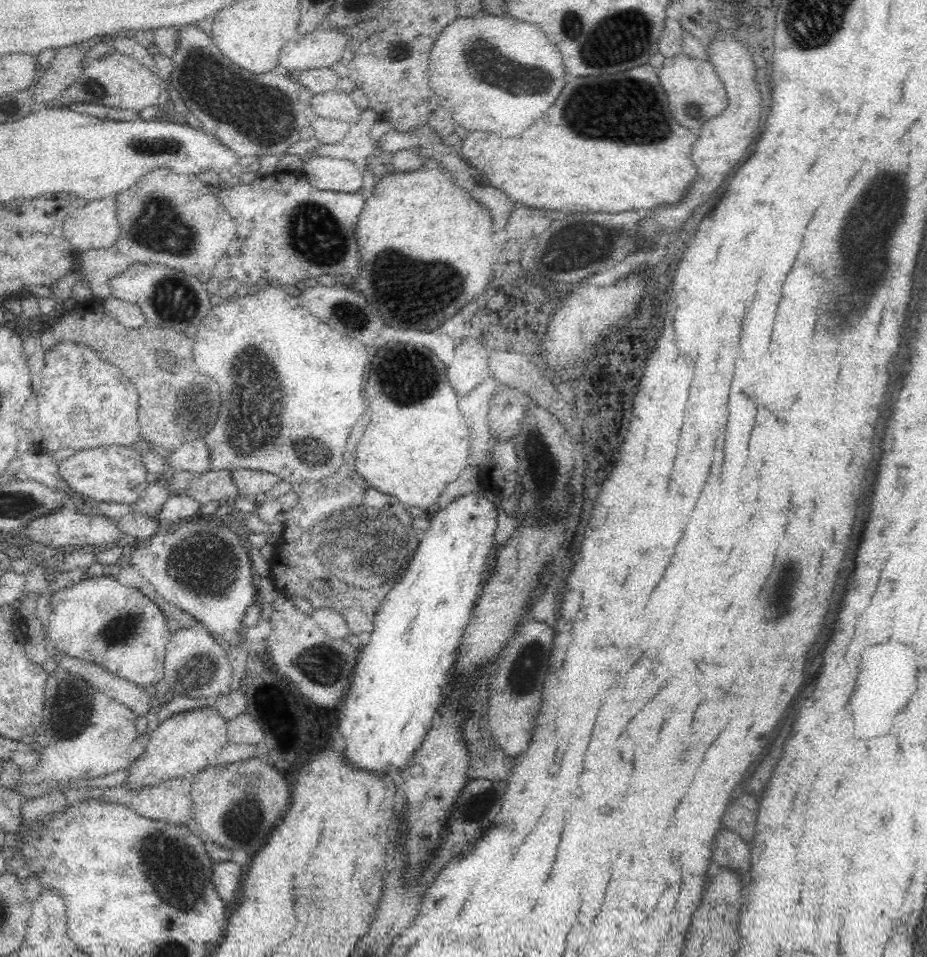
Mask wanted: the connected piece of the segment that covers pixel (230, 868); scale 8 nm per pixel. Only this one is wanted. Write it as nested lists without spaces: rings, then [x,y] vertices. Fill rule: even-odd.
[[[232,860],[216,862],[212,866],[212,884],[218,896],[224,901],[227,912],[231,911],[232,904],[238,897],[245,867],[241,867]]]

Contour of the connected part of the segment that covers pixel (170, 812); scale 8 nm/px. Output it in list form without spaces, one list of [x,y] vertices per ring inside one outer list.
[[[190,778],[168,779],[156,788],[129,792],[124,785],[108,788],[98,799],[132,806],[141,817],[168,824],[188,824],[192,816],[192,783]]]

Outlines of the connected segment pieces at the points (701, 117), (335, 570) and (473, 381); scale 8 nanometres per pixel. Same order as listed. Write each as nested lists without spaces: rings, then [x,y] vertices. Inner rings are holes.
[[[682,52],[666,58],[658,76],[666,91],[672,116],[697,136],[706,121],[715,119],[729,105],[724,83],[710,60],[693,59]]]
[[[340,468],[320,482],[308,481],[292,486],[292,491],[298,495],[298,503],[284,513],[286,526],[280,537],[273,541],[268,578],[286,598],[300,596],[314,609],[328,608],[339,612],[350,634],[372,634],[373,622],[382,601],[403,577],[407,566],[412,564],[420,542],[421,534],[413,530],[407,508],[396,498],[370,487],[354,468]]]
[[[466,339],[456,348],[454,362],[448,368],[448,380],[454,392],[466,396],[490,376],[488,352],[476,339]]]

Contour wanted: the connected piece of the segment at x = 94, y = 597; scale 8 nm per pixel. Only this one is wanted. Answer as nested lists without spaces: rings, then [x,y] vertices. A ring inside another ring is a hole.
[[[107,573],[94,579],[56,590],[48,598],[48,631],[58,650],[80,660],[86,659],[128,682],[156,685],[163,679],[164,654],[170,640],[161,606],[134,587],[125,586]]]

